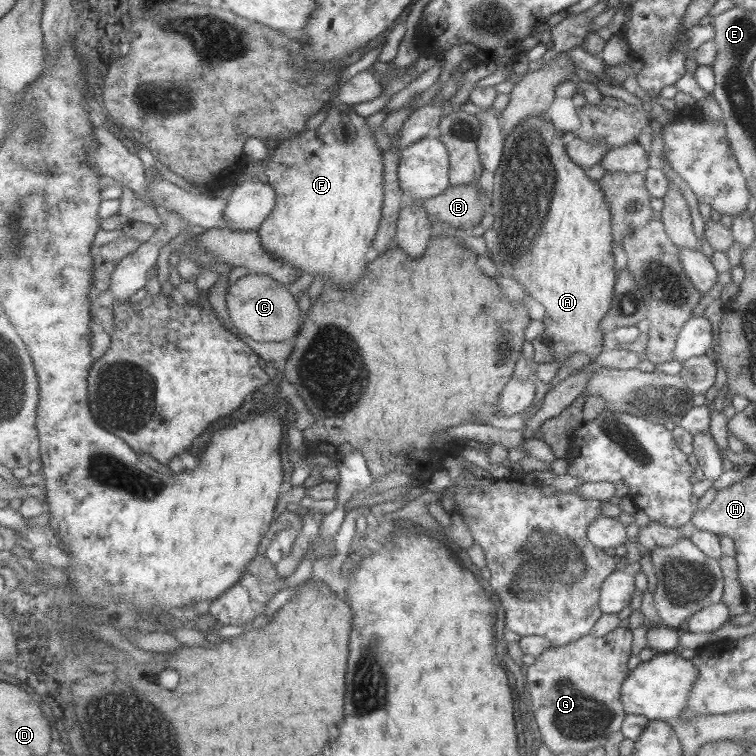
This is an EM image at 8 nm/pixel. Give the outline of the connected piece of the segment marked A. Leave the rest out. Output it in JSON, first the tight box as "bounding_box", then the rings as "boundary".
{"bounding_box":[483,114,616,364],"boundary":[[[543,114],[529,116],[519,124],[516,124],[511,129],[511,132],[504,137],[503,154],[500,163],[493,172],[492,191],[487,195],[490,202],[488,212],[493,216],[493,223],[489,230],[485,230],[483,238],[485,238],[485,248],[489,252],[491,262],[495,264],[495,268],[499,272],[503,272],[505,276],[509,276],[516,283],[519,283],[532,300],[544,306],[545,316],[542,320],[544,330],[542,335],[538,335],[532,340],[532,347],[534,348],[532,362],[536,364],[553,362],[554,360],[564,363],[569,355],[577,354],[577,352],[579,354],[587,354],[591,360],[594,360],[596,355],[604,349],[601,345],[604,334],[601,332],[601,328],[599,328],[599,321],[605,317],[605,313],[609,310],[616,282],[616,271],[613,268],[614,258],[611,246],[612,236],[610,235],[610,214],[607,203],[604,201],[602,190],[598,187],[596,180],[586,177],[583,168],[569,160],[569,157],[565,154],[561,137],[562,134],[558,134],[554,130],[550,120]]]}

